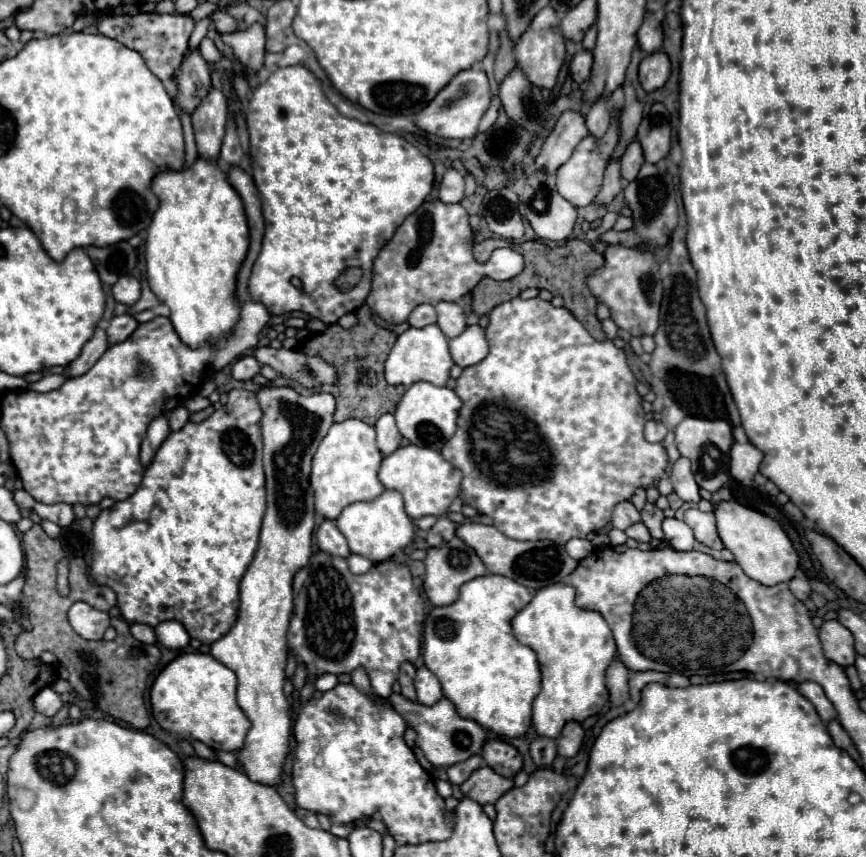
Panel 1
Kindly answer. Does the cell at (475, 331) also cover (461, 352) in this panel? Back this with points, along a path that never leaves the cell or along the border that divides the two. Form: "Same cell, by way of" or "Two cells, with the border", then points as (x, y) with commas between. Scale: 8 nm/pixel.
Same cell, by way of (464, 341)

